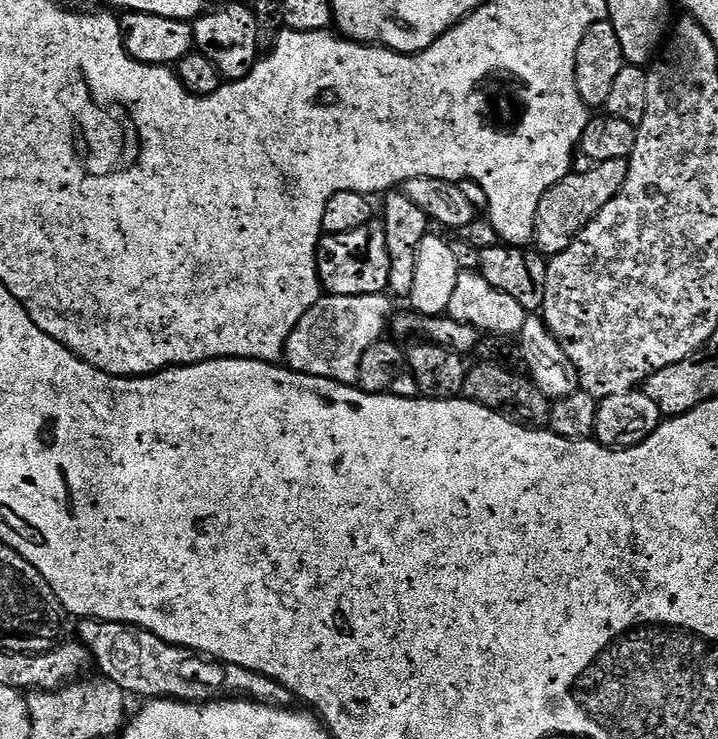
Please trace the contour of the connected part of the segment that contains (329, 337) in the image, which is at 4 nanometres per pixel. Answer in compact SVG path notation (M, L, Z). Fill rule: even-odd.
M362 294L361 296L329 296L321 295L314 306L302 314L298 326L290 334L290 338L284 347L283 363L295 372L310 374L318 378L333 380L339 384L355 385L360 379L360 367L362 366L362 354L374 346L374 342L385 339L390 328L390 321L394 315L393 301L384 294Z

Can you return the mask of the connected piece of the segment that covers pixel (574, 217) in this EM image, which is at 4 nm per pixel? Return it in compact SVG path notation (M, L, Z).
M611 160L585 167L585 172L573 171L562 182L550 186L538 202L538 214L534 218L534 248L541 256L558 255L572 239L622 190L628 173L627 160Z

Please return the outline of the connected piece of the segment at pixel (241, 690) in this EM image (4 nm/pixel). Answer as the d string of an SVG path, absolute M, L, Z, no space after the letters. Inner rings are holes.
M84 618L79 621L79 643L88 650L91 663L103 679L114 682L129 697L144 696L148 700L186 700L207 702L229 694L243 694L247 699L261 704L284 706L290 694L278 682L257 672L233 670L199 652L191 652L177 644L150 634L150 630L137 624L123 624L109 620Z

